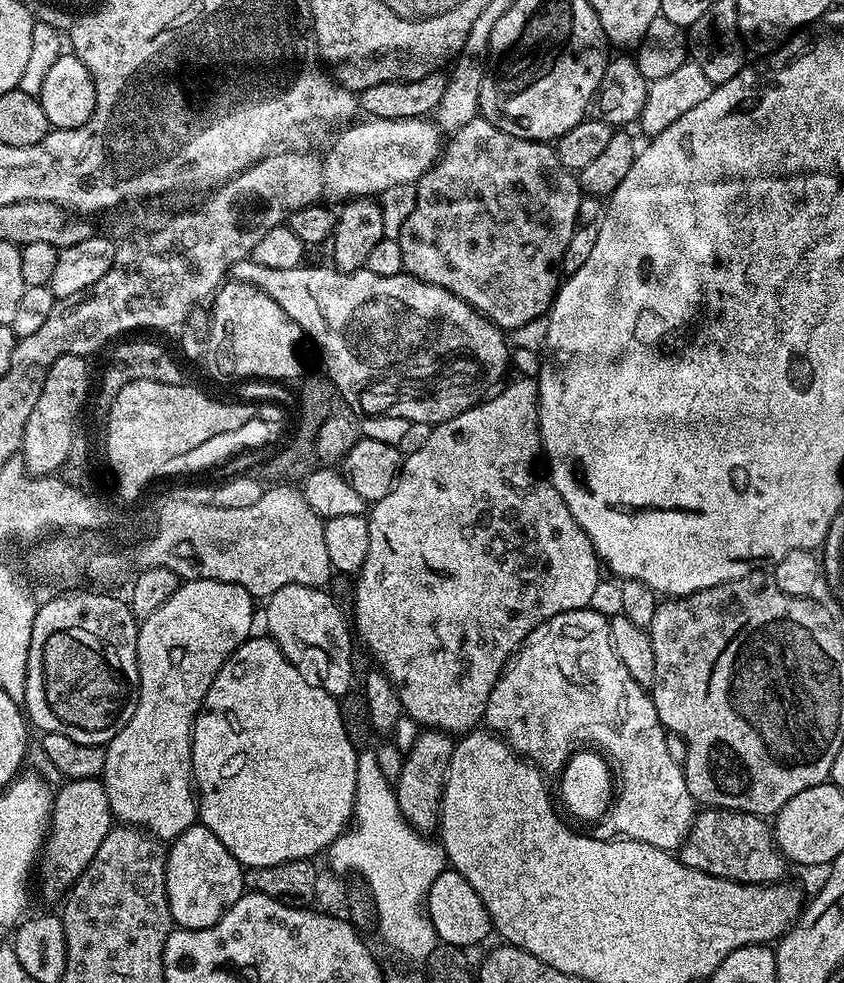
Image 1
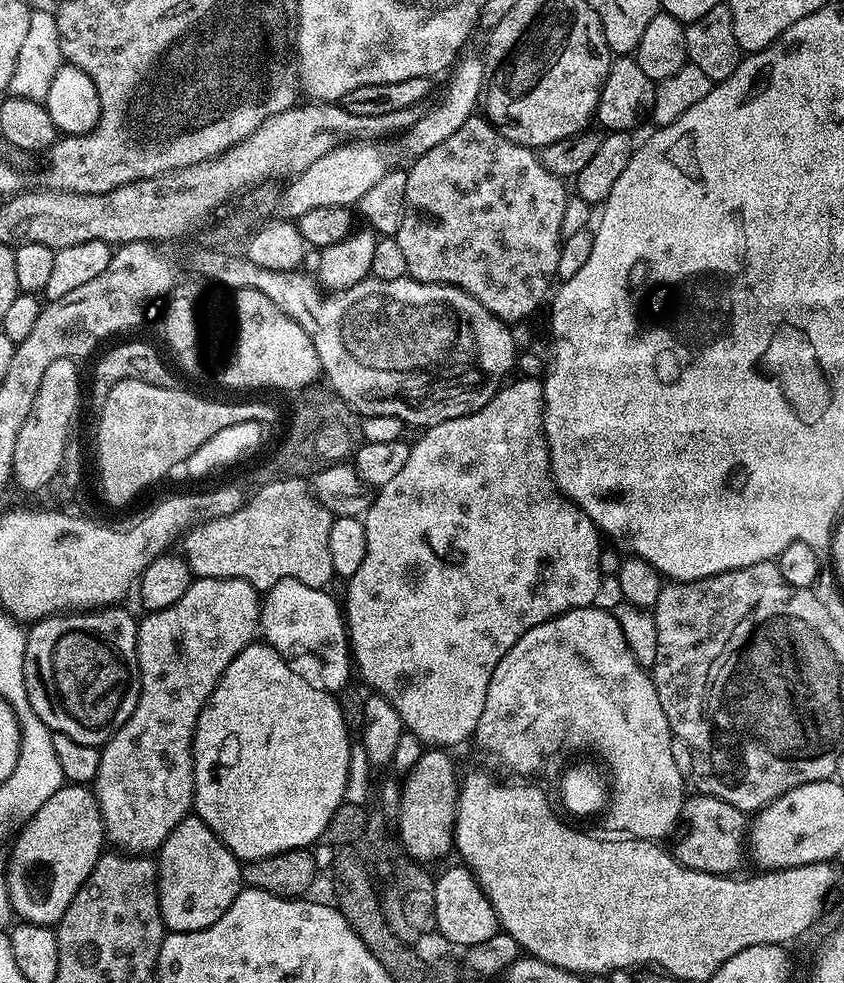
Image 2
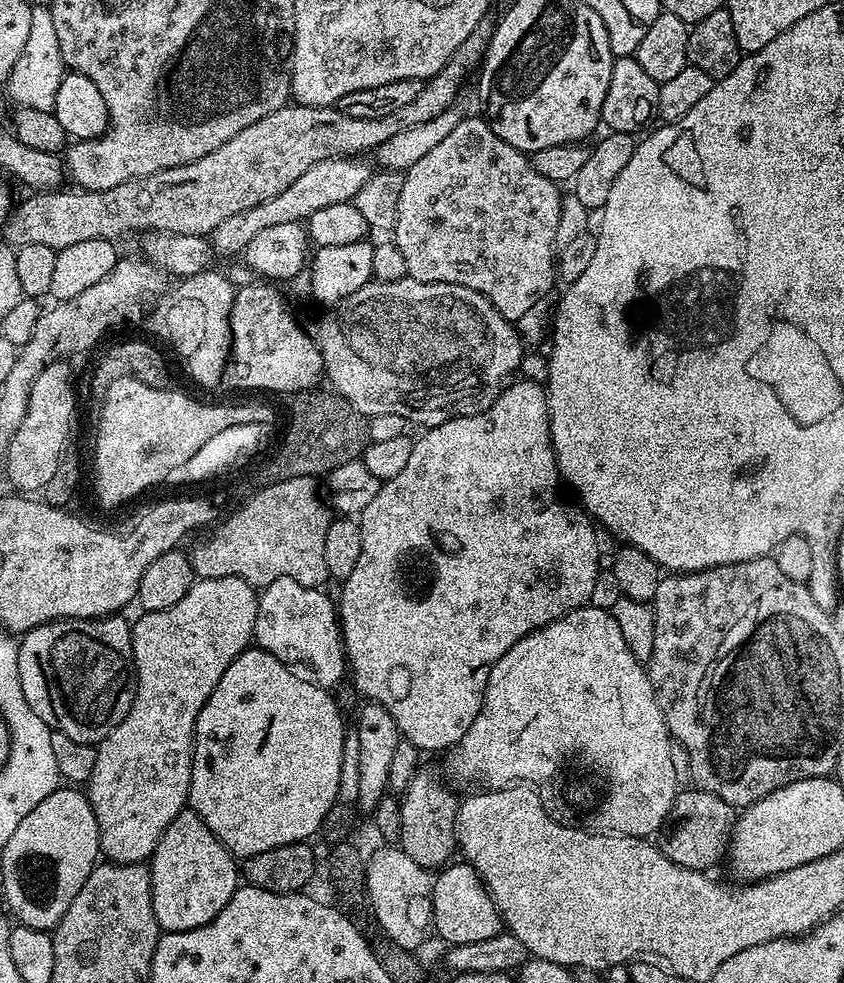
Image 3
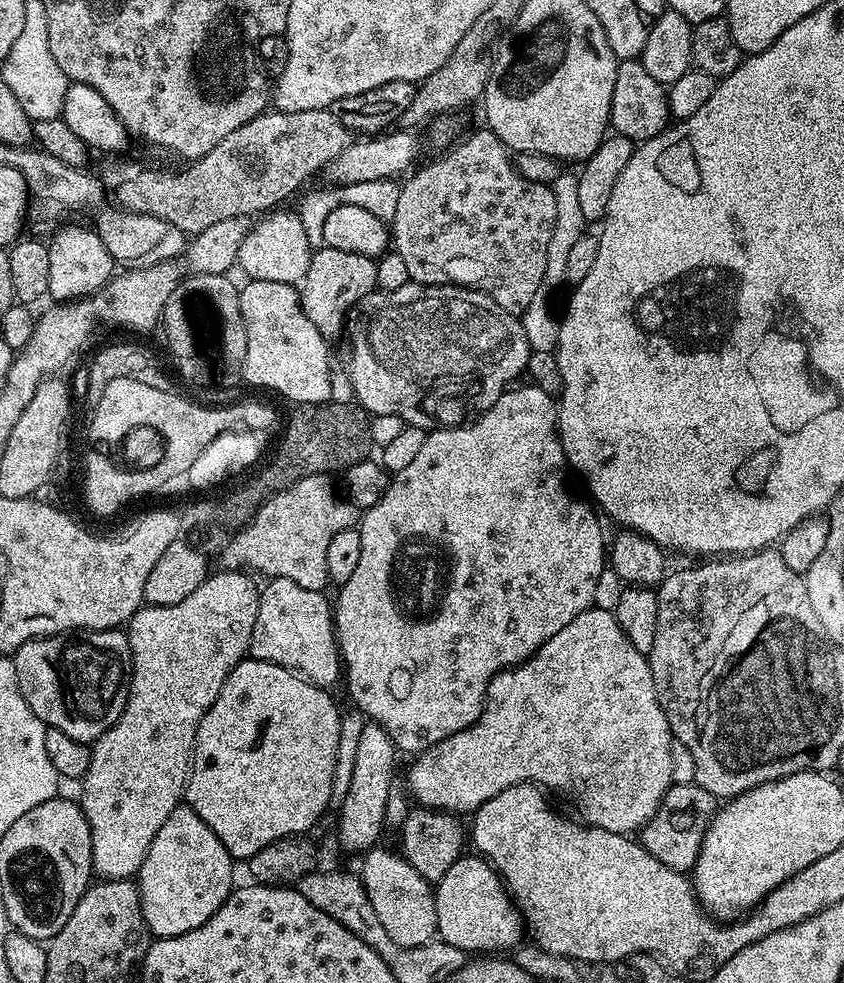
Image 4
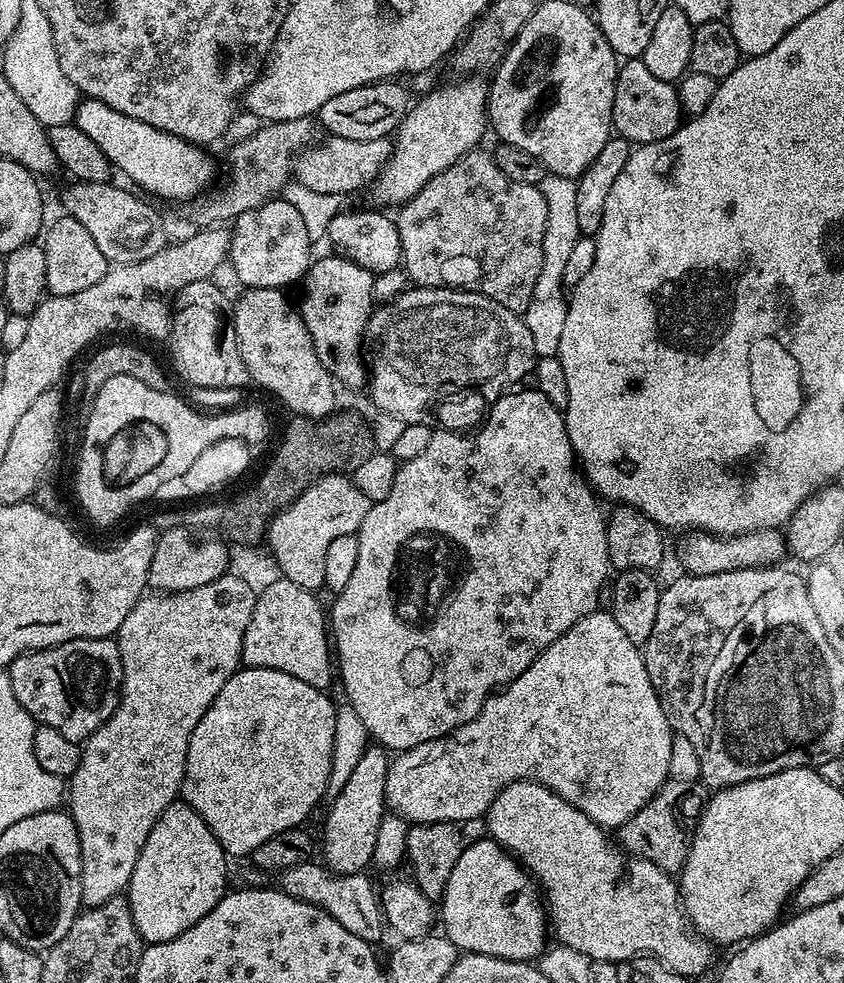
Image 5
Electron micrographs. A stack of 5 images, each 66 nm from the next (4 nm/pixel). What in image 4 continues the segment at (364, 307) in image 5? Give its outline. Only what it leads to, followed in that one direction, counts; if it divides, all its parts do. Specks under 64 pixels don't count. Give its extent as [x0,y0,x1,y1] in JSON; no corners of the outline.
[299,247,376,338]

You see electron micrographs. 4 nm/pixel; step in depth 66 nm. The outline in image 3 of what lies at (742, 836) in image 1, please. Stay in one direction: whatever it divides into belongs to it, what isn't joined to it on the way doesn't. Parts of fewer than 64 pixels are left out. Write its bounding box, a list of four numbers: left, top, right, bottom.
[662,786,734,873]

